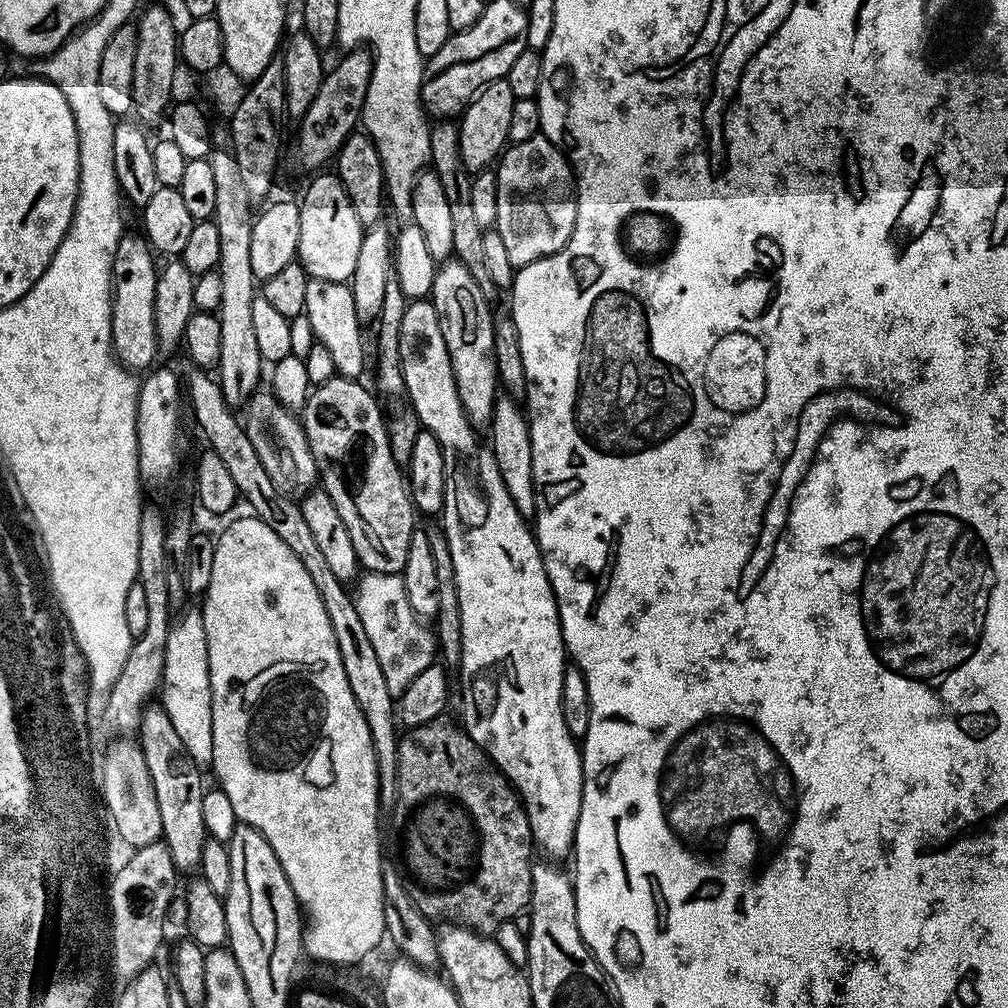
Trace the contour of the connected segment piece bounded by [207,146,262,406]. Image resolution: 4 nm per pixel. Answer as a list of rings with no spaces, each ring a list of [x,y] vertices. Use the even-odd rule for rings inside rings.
[[[213,147],[207,157],[214,169],[214,186],[218,189],[218,202],[214,222],[218,226],[218,238],[222,238],[222,254],[218,271],[222,278],[222,302],[218,309],[222,326],[222,354],[218,365],[218,381],[225,401],[231,406],[248,403],[253,392],[261,385],[258,354],[258,338],[254,335],[254,298],[258,294],[258,281],[250,267],[250,234],[254,212],[249,206],[250,199],[242,184],[238,162],[227,147]]]

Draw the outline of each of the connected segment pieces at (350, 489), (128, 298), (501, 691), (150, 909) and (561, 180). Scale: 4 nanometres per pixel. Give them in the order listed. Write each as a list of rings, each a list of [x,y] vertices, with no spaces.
[[[335,375],[325,384],[315,385],[309,391],[302,409],[304,433],[314,458],[322,465],[323,491],[327,492],[328,497],[334,502],[338,514],[342,514],[346,530],[355,534],[352,541],[361,567],[367,571],[384,574],[401,573],[406,555],[409,554],[410,538],[414,531],[414,505],[408,494],[405,473],[401,465],[394,462],[394,454],[390,450],[385,413],[376,405],[377,397],[372,397],[360,383],[361,381],[356,378]]]
[[[125,234],[118,242],[118,250],[114,254],[114,266],[112,267],[112,349],[116,352],[116,359],[129,370],[137,370],[136,368],[144,368],[148,370],[157,363],[158,349],[156,347],[156,323],[154,323],[154,286],[156,285],[156,273],[158,271],[158,264],[152,261],[154,257],[153,249],[150,247],[147,239],[143,235]]]
[[[431,299],[413,300],[409,303],[406,314],[402,318],[402,334],[400,335],[400,353],[402,354],[402,374],[404,375],[404,391],[410,401],[410,407],[416,411],[423,431],[432,432],[438,438],[442,458],[444,459],[444,473],[446,474],[446,498],[442,521],[444,528],[442,535],[448,543],[450,556],[454,564],[454,578],[457,580],[458,606],[461,612],[461,660],[458,667],[460,684],[464,687],[464,720],[462,727],[479,748],[484,749],[492,763],[508,777],[508,783],[516,789],[523,805],[524,813],[532,827],[532,838],[537,849],[545,852],[545,857],[560,862],[564,855],[573,851],[576,842],[576,827],[578,814],[582,810],[582,790],[584,789],[584,761],[582,759],[581,745],[566,730],[566,718],[562,718],[562,678],[566,667],[566,649],[564,635],[560,629],[560,615],[556,605],[556,596],[552,593],[552,583],[548,580],[548,571],[544,565],[544,555],[540,553],[540,545],[536,542],[533,529],[529,521],[518,514],[518,506],[514,506],[514,498],[510,498],[506,490],[506,482],[502,482],[502,474],[498,474],[498,462],[494,462],[491,447],[480,445],[477,429],[473,428],[466,418],[462,402],[458,398],[458,390],[454,386],[454,374],[450,354],[446,350],[446,342],[442,338],[442,326],[438,322],[438,314],[434,310]]]
[[[157,842],[142,846],[131,853],[132,857],[121,866],[107,889],[110,905],[110,968],[131,982],[153,963],[156,951],[164,940],[164,919],[176,892],[178,873],[167,844]]]
[[[543,134],[526,138],[526,142],[505,147],[494,171],[498,178],[498,214],[494,231],[502,234],[502,243],[506,246],[506,254],[513,269],[525,268],[530,262],[541,260],[543,256],[553,256],[555,252],[562,250],[576,221],[574,173],[563,151],[551,144]]]

